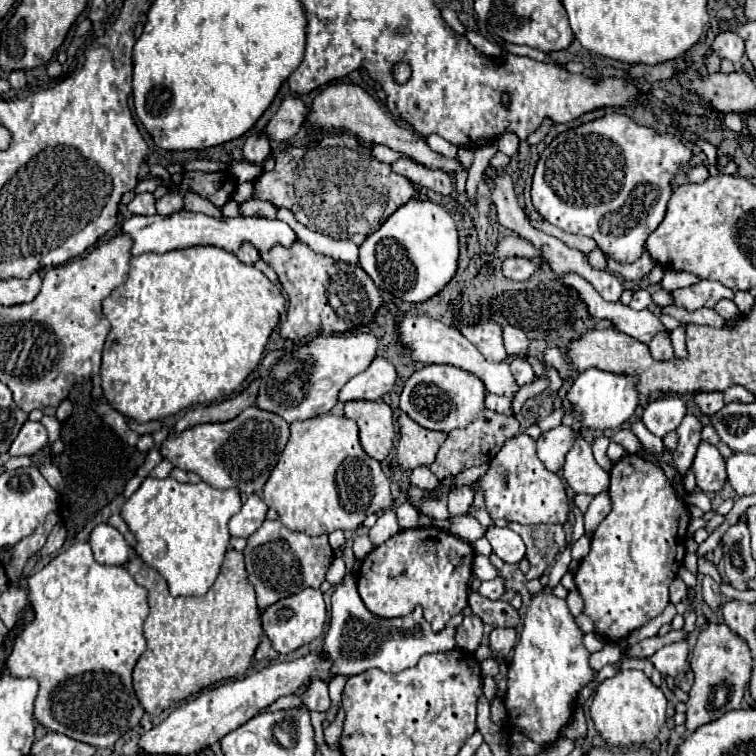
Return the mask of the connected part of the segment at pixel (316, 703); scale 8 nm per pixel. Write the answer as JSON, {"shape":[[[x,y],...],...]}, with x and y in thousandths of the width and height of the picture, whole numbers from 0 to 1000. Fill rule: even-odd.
{"shape":[[[413,902],[405,910],[405,915],[397,918],[397,923],[407,934],[407,939],[418,939],[418,942],[431,942],[439,934],[439,929],[434,923],[434,905],[431,902]]]}

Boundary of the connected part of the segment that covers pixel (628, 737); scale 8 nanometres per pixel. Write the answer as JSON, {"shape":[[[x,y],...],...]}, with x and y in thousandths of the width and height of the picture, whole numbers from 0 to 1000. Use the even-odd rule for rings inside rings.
{"shape":[[[823,886],[791,907],[780,944],[788,966],[804,984],[852,984],[870,974],[870,966],[881,952],[881,921],[849,886]]]}

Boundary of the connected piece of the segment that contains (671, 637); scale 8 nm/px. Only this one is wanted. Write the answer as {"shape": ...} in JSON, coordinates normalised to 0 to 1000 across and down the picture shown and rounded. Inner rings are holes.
{"shape":[[[897,833],[897,836],[884,836],[881,841],[865,841],[865,844],[854,844],[844,852],[836,852],[828,857],[828,868],[831,870],[857,870],[862,868],[868,860],[873,860],[878,852],[886,852],[886,849],[894,849],[894,847],[902,847],[905,844],[905,833]]]}

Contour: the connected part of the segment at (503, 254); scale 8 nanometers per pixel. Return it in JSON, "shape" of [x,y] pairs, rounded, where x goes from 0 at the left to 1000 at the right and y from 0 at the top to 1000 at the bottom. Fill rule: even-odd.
{"shape":[[[677,310],[677,312],[672,312],[669,317],[664,317],[664,320],[659,323],[656,339],[664,341],[664,344],[667,344],[667,341],[675,341],[675,339],[690,339],[690,341],[706,344],[706,341],[717,341],[717,333],[712,333],[698,317],[685,315],[683,310]]]}

